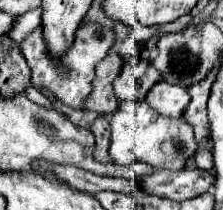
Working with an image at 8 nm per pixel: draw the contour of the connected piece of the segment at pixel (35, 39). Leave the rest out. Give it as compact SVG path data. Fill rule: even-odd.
M82 21L76 29L76 39L72 41L72 47L64 51L64 63L54 67L52 59L48 59L48 51L44 51L44 35L40 35L40 25L20 43L20 51L28 61L28 67L32 69L32 85L36 89L48 89L58 101L66 103L72 109L84 111L84 99L92 93L92 79L96 77L94 67L108 55L108 49L114 45L114 29L104 27L96 21Z

